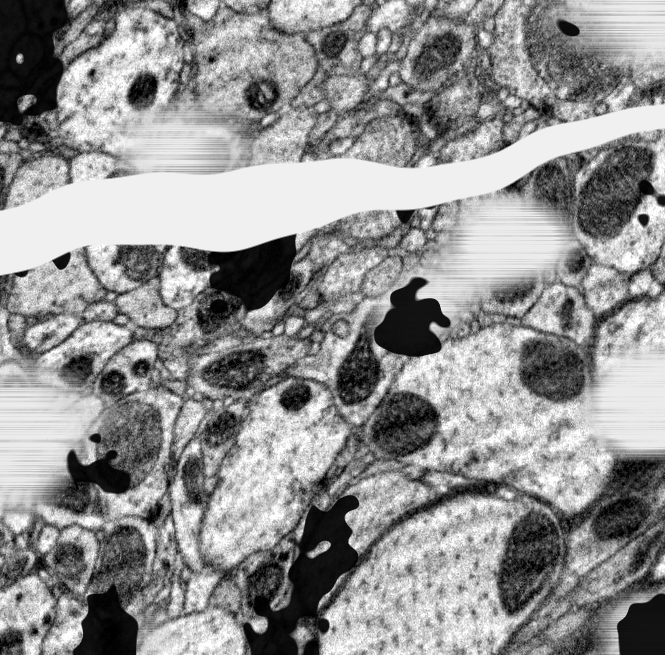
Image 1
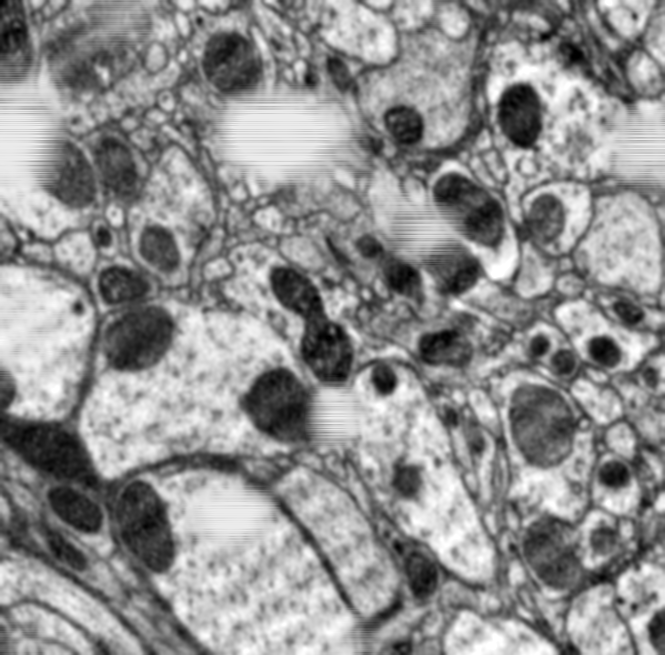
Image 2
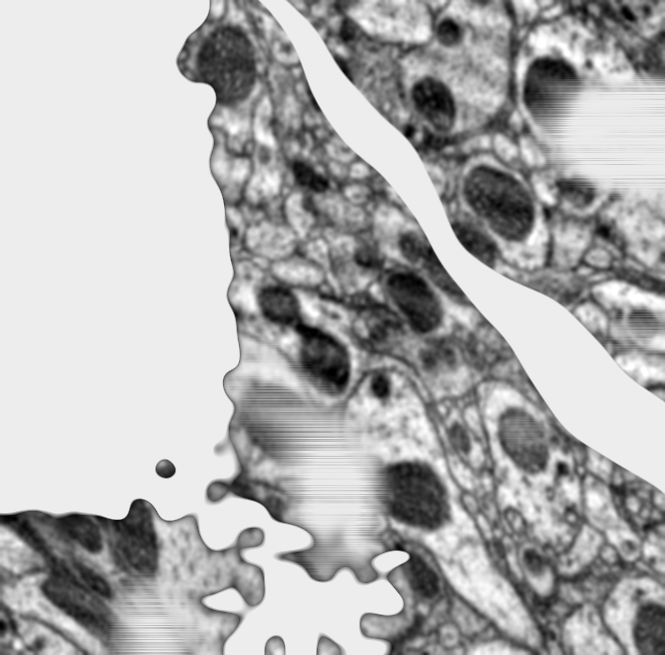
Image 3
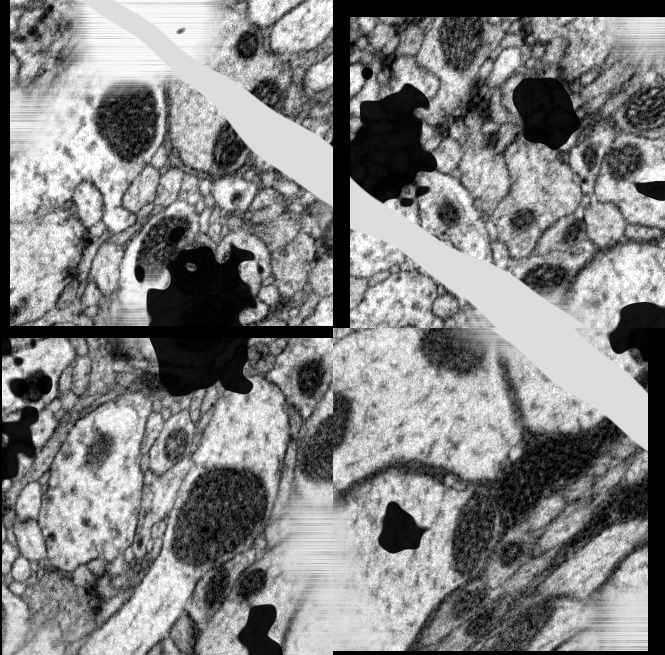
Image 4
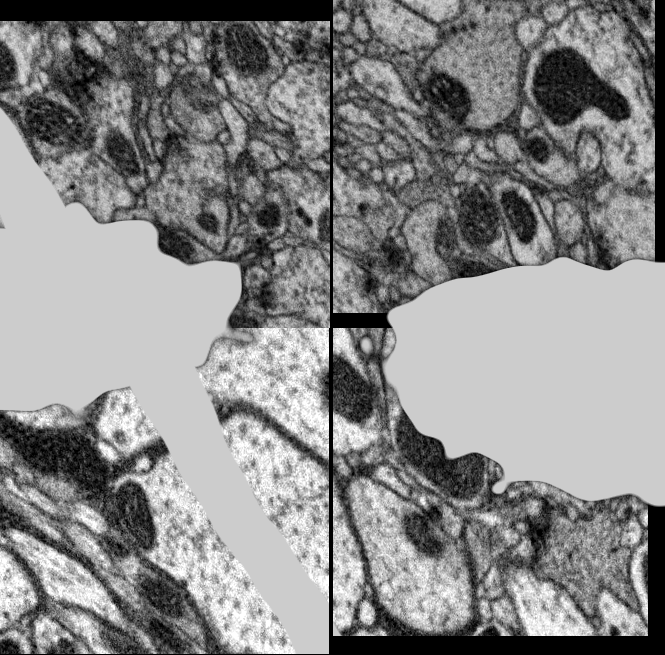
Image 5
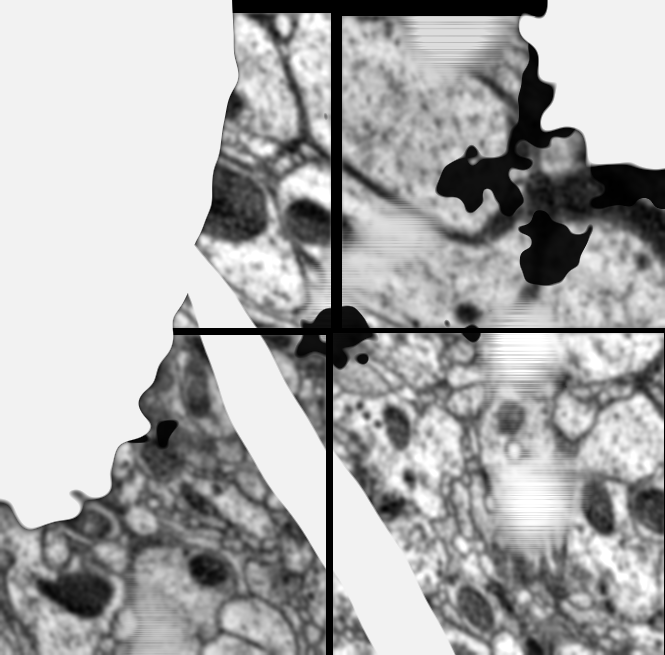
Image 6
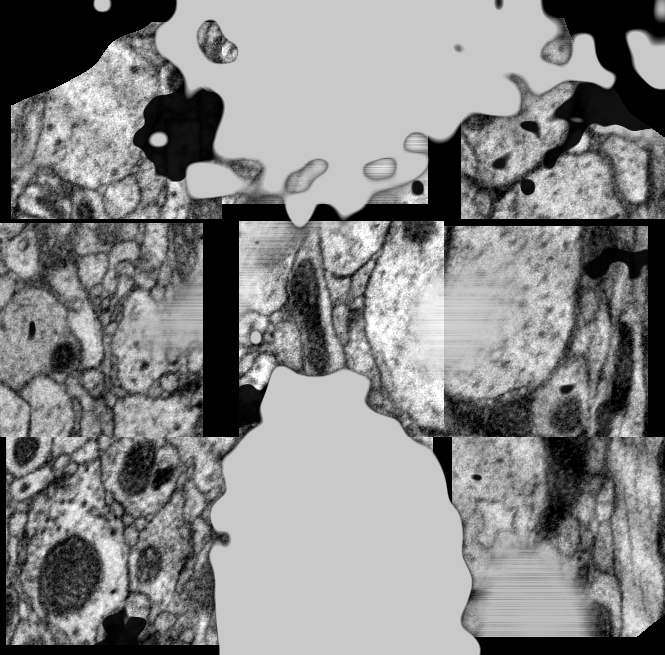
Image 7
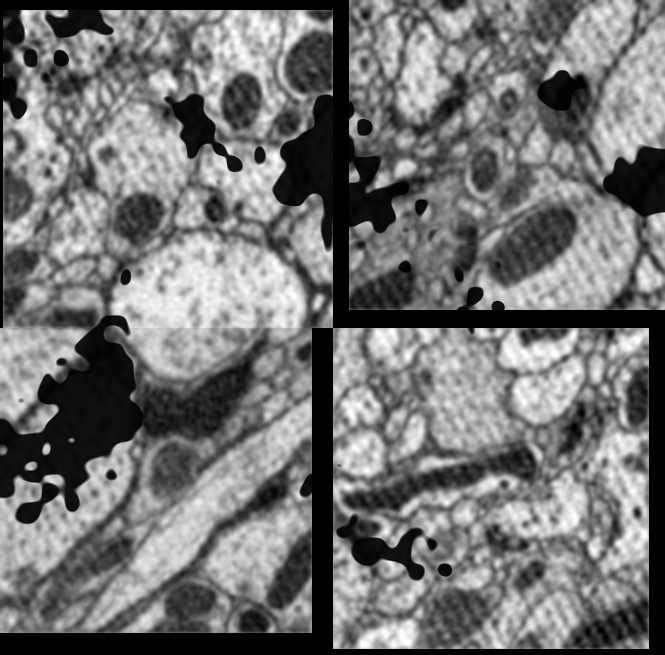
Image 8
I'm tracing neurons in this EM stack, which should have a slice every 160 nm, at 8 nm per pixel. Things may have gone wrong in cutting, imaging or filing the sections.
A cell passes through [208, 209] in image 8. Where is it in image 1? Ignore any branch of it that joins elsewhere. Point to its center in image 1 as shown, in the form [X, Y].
[603, 288]

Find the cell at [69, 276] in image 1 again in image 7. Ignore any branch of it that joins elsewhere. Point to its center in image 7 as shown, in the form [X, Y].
[102, 101]

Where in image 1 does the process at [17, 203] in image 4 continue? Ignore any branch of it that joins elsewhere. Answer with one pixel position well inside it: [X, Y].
[110, 100]

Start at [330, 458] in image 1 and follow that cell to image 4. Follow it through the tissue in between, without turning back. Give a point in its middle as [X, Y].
[234, 477]

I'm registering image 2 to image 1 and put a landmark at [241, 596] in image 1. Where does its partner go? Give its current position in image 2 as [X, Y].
[426, 582]

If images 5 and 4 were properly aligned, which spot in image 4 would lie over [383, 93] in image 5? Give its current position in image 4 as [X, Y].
[307, 98]

